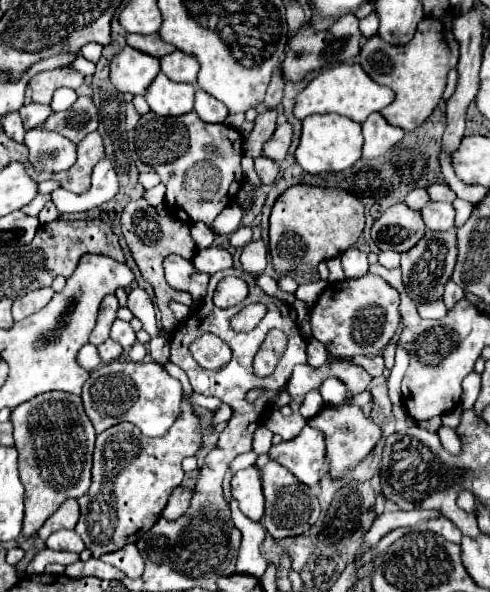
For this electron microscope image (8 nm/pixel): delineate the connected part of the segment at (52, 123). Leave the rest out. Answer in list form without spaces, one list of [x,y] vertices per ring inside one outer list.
[[[82,96],[68,110],[52,112],[42,128],[58,132],[58,134],[66,136],[68,140],[72,140],[74,144],[80,144],[86,134],[90,134],[98,128],[96,106],[94,106],[92,98]]]

